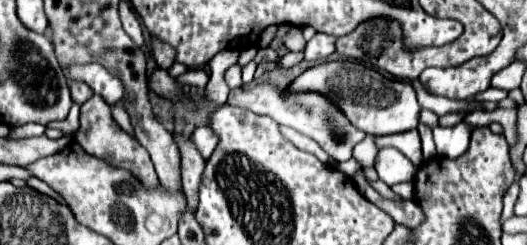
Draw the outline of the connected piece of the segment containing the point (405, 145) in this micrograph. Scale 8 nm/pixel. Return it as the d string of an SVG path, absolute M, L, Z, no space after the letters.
M410 130L410 132L402 132L402 134L390 134L390 136L378 136L376 140L378 148L398 148L414 166L420 166L424 162L422 158L422 150L420 150L420 136L418 130Z

